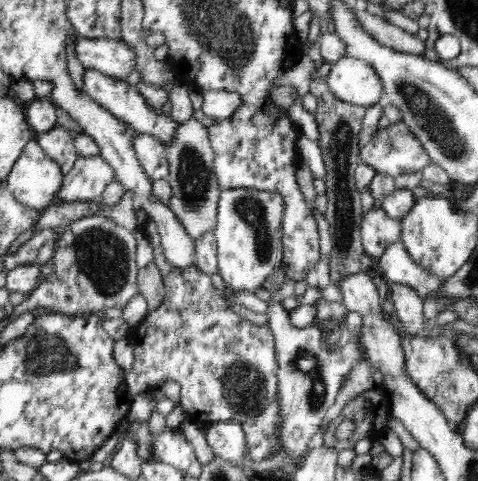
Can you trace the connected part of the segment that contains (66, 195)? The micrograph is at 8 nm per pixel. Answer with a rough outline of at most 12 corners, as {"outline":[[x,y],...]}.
{"outline":[[101,154],[79,155],[56,204],[92,201],[115,182]]}

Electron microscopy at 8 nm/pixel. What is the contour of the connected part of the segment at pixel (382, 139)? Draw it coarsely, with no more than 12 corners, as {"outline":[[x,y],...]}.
{"outline":[[404,121],[379,128],[359,160],[380,175],[422,172],[432,159]]}

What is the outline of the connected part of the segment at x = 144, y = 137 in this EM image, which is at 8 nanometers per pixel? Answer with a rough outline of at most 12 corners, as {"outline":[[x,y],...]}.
{"outline":[[148,133],[134,134],[132,147],[152,181],[169,176],[167,149]]}

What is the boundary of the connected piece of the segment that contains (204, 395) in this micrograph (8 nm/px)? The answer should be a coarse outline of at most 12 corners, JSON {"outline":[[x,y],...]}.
{"outline":[[167,263],[167,293],[130,339],[129,394],[166,380],[196,425],[230,420],[249,458],[277,442],[269,324],[207,274]]}

